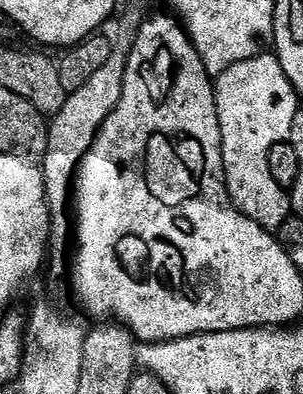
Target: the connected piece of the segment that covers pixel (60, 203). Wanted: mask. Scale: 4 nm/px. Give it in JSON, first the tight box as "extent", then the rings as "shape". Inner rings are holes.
{"extent":[41,38,132,231],"shape":[[[115,38],[109,60],[101,67],[101,72],[96,72],[89,79],[85,88],[77,88],[67,96],[61,112],[57,112],[50,119],[47,128],[47,151],[41,163],[43,171],[43,183],[47,193],[47,205],[51,207],[51,217],[56,231],[68,229],[69,218],[63,213],[68,213],[69,203],[73,198],[73,183],[79,172],[79,166],[83,163],[84,156],[93,148],[95,137],[99,129],[105,124],[105,120],[117,108],[121,100],[121,88],[125,84],[125,68],[127,67],[127,56],[131,53],[132,39]]]}

